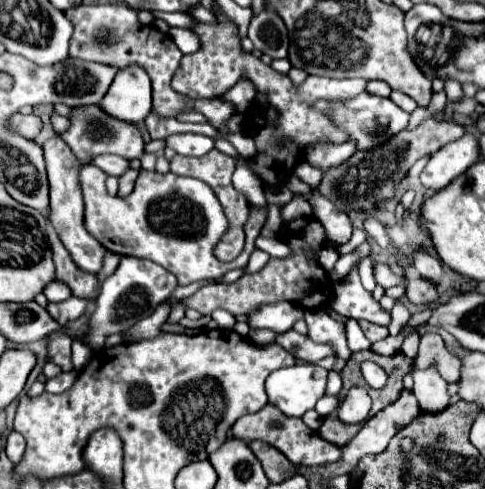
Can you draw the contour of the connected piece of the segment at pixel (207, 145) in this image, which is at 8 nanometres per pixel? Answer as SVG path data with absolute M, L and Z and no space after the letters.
M196 133L168 135L164 139L164 143L166 143L166 147L174 149L178 155L188 155L188 157L202 157L214 147L214 141L210 137L196 135Z

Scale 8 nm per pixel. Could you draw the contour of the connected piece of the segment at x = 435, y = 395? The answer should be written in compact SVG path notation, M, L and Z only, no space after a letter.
M414 369L414 393L416 399L420 401L420 407L428 413L438 413L444 411L450 405L450 395L448 395L448 383L434 371L434 369Z

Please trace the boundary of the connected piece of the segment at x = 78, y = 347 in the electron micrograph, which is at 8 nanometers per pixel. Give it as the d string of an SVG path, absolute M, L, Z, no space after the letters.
M74 341L74 343L72 343L72 361L74 361L74 369L80 371L80 369L88 363L88 359L90 359L90 349L88 349L84 343Z

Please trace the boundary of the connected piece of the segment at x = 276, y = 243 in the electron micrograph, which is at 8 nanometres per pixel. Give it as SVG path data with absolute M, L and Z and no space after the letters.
M260 235L260 237L256 239L256 247L264 249L270 257L284 258L292 255L292 250L288 245L278 240L278 238L262 237L262 235Z

